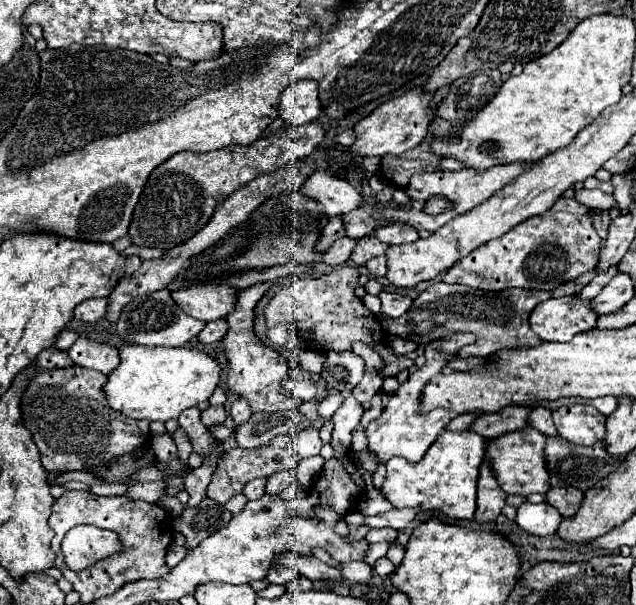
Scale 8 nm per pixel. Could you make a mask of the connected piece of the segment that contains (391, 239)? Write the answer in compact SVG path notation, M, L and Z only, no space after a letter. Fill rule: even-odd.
M393 222L387 226L379 226L375 230L375 236L385 242L385 244L403 244L403 242L417 242L419 240L419 232L405 224L405 222Z

